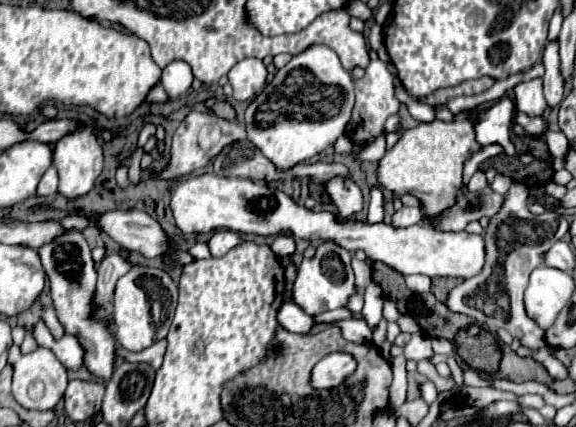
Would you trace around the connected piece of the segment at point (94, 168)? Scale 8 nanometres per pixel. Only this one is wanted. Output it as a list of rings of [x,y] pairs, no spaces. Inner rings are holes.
[[[80,122],[80,126],[78,126],[76,132],[64,136],[56,144],[54,162],[52,164],[58,170],[58,178],[60,178],[60,182],[58,182],[58,194],[62,194],[68,200],[74,200],[74,198],[80,198],[80,196],[88,194],[94,188],[94,182],[100,176],[102,166],[104,166],[102,148],[100,148],[94,132],[92,132],[92,126]]]

